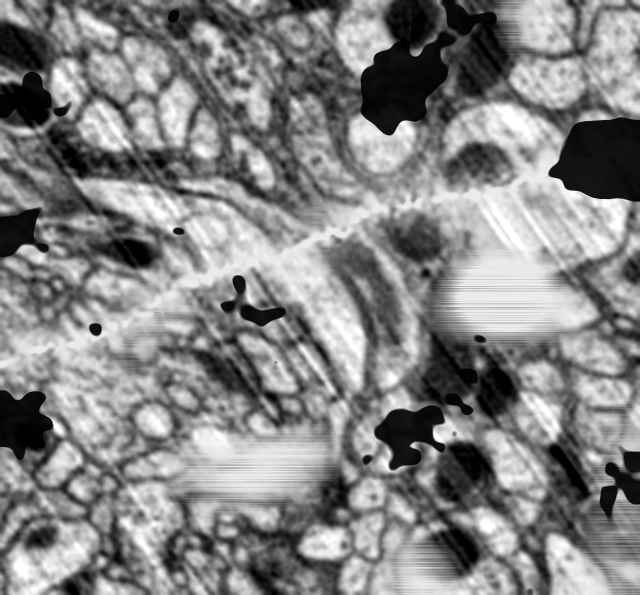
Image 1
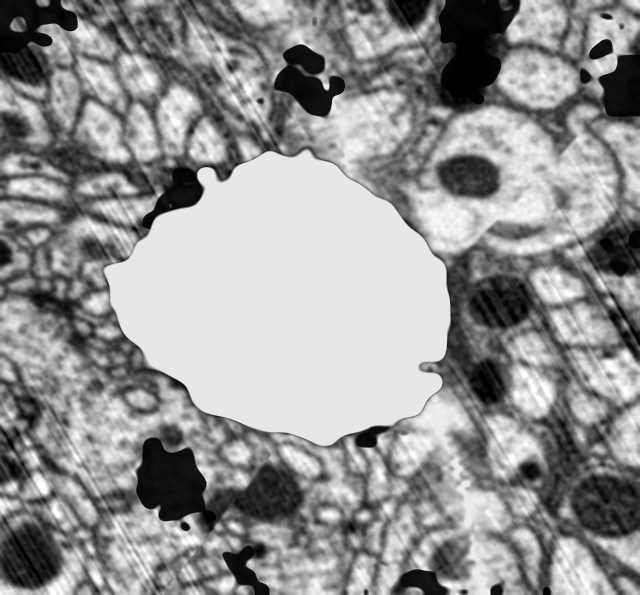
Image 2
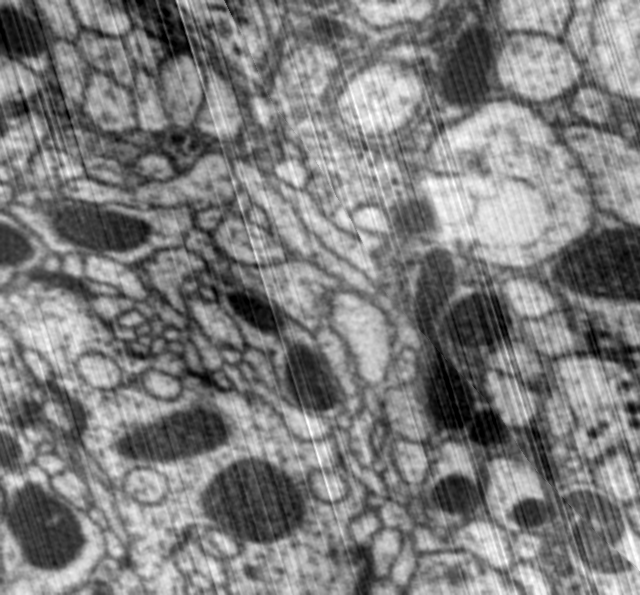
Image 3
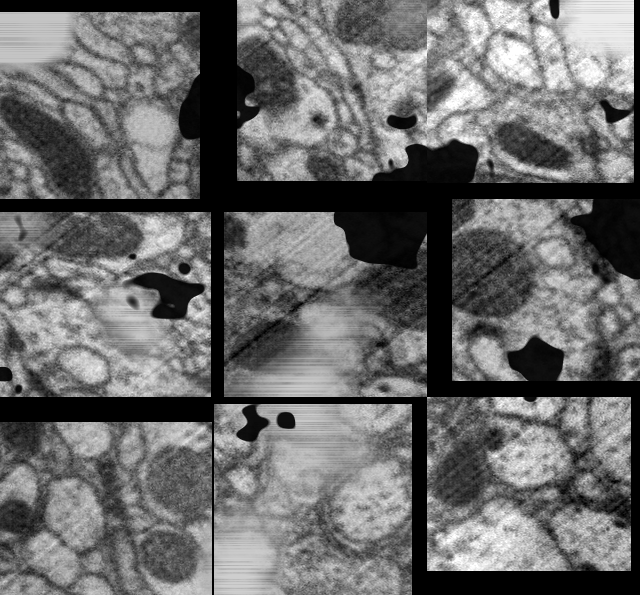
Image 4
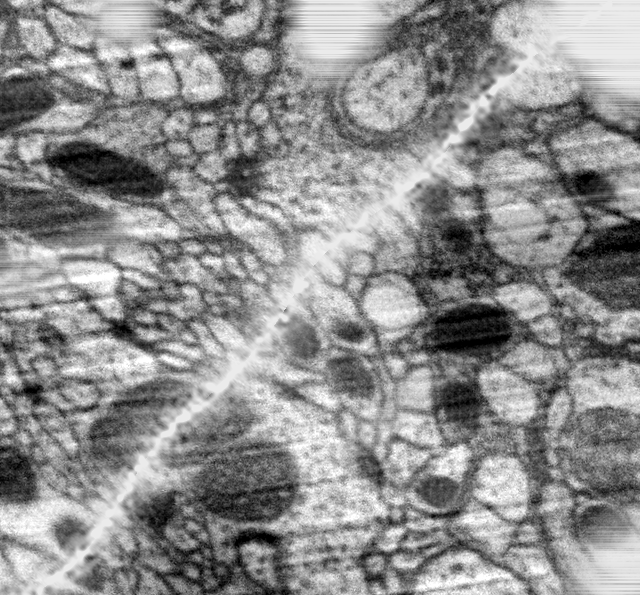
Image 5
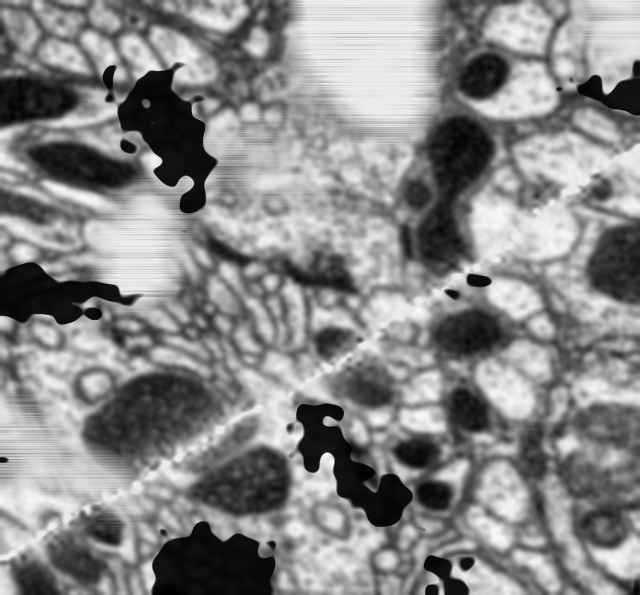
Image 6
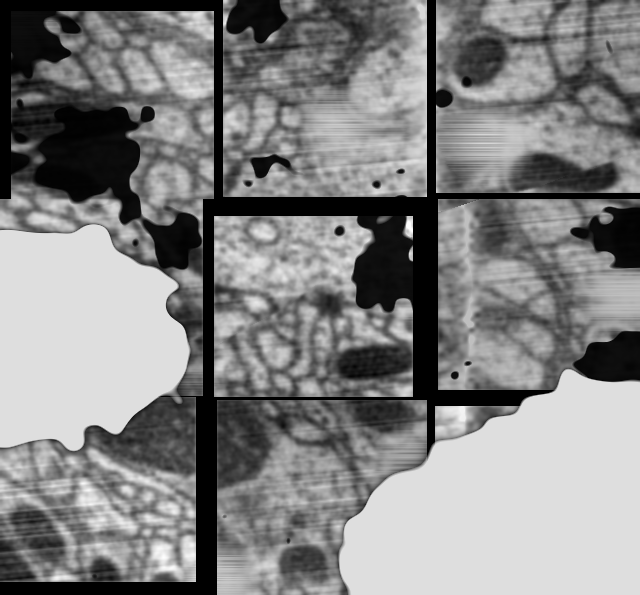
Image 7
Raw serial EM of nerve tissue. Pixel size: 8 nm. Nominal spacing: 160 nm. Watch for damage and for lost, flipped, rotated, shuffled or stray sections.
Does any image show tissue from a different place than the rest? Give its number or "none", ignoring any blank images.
none

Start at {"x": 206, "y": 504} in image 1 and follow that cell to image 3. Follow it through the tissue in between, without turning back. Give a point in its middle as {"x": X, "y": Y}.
{"x": 205, "y": 565}

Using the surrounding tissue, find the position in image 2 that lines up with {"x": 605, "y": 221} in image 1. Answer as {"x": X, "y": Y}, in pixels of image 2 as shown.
{"x": 602, "y": 199}

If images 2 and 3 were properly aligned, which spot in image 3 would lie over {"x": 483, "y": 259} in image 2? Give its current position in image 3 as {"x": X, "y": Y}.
{"x": 468, "y": 273}

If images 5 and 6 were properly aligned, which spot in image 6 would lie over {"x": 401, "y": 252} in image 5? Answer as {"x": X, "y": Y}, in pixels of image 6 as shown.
{"x": 386, "y": 266}

